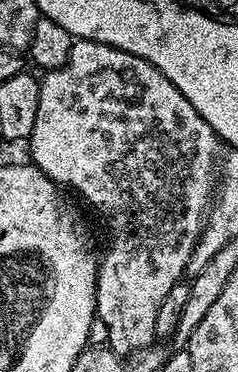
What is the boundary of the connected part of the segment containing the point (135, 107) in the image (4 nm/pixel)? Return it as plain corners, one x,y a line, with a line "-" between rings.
76,40
69,51
69,59
61,67
45,73
39,82
39,90
41,99
37,99
37,119
33,123
33,131
29,138
30,160
56,185
72,194
80,193
84,201
82,204
92,205
96,215
107,224
107,233
111,236
111,242
107,245
107,254
102,254
99,263
95,311
98,320
107,324
106,344
109,348
115,353
124,355
137,353
156,340
157,311
165,300
165,295
169,295
169,287
180,284
184,280
187,264
208,220
208,212
217,192
217,166
221,161
219,136
213,131
213,127
209,127
209,123
205,123
205,119
196,111
193,103
189,103
189,99
185,99
185,95
181,95
181,91
177,91
177,87
173,87
173,83
169,83
169,79
165,79
165,75
161,75
157,67
153,67
153,63
137,55
129,55
129,51
109,47
105,43

